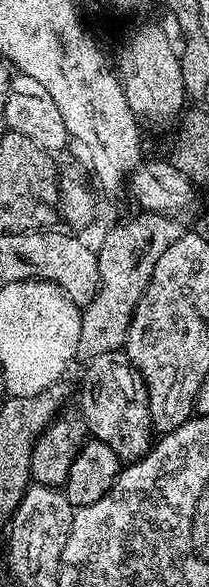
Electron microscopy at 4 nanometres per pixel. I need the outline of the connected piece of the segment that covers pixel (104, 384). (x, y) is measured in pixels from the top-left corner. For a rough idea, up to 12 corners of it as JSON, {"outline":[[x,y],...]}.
{"outline":[[124,351],[84,368],[89,437],[122,463],[155,441],[149,396]]}

